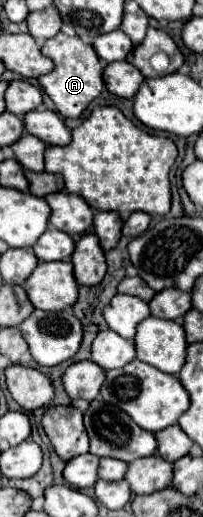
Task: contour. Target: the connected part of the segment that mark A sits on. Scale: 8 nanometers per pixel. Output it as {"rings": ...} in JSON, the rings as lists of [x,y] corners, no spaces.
{"rings":[[[59,32],[55,38],[49,38],[43,44],[43,54],[49,56],[55,62],[53,72],[39,78],[43,90],[49,94],[49,98],[55,102],[57,110],[65,118],[79,118],[83,110],[101,94],[103,90],[103,64],[97,58],[97,52],[93,46],[85,44],[81,38],[71,38],[63,32]]]}

